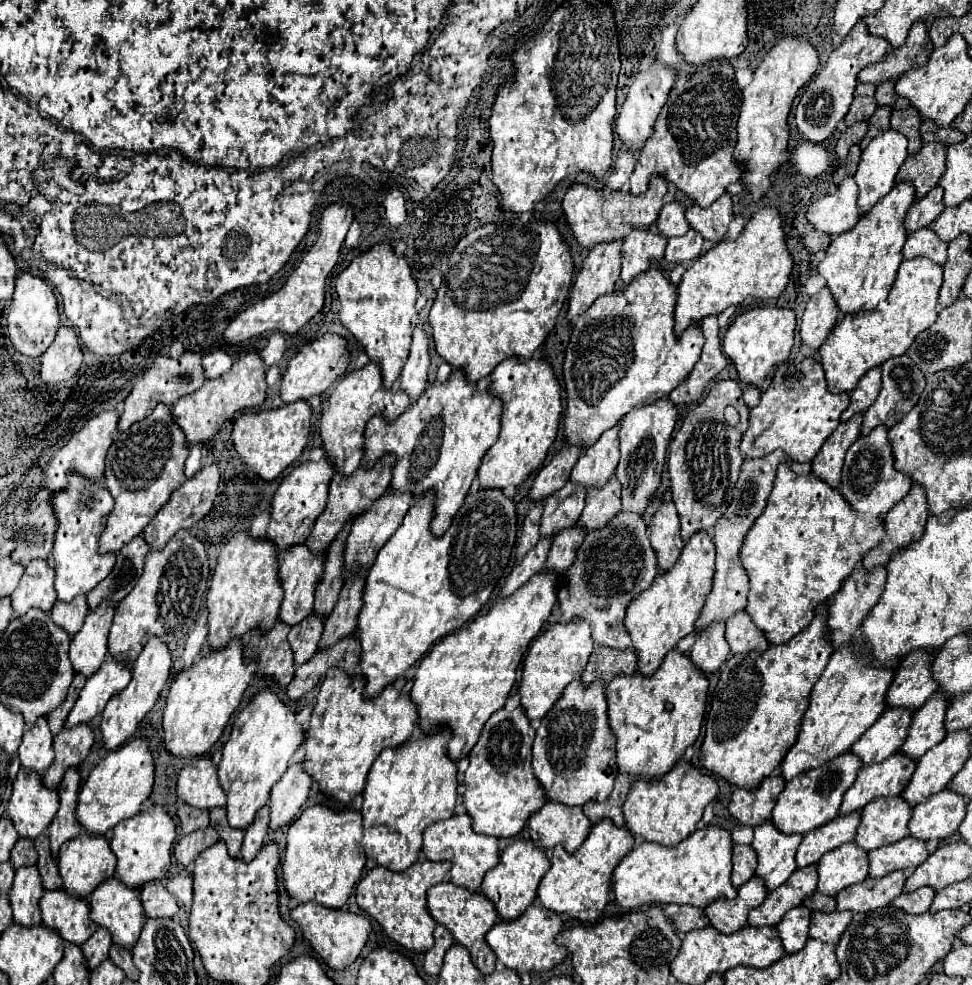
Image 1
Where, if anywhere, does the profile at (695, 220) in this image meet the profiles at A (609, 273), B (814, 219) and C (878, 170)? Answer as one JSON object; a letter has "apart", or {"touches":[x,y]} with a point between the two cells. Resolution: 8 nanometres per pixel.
{"A":"apart","B":"apart","C":"apart"}

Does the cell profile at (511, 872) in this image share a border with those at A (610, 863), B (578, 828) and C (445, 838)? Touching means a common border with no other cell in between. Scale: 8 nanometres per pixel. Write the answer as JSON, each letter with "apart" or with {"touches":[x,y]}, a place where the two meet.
{"A":{"touches":[543,875]},"B":{"touches":[538,846]},"C":{"touches":[487,872]}}

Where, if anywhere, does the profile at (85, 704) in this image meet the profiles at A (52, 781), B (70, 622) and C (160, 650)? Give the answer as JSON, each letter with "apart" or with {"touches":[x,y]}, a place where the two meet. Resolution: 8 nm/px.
{"A":{"touches":[77,725]},"B":"apart","C":{"touches":[120,692]}}

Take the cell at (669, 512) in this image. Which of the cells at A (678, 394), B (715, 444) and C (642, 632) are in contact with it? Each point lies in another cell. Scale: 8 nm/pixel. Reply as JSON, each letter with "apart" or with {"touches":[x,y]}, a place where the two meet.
{"A":"apart","B":{"touches":[679,521]},"C":{"touches":[676,560]}}

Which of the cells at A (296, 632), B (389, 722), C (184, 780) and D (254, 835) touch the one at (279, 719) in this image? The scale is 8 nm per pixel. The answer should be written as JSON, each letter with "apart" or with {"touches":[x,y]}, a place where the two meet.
{"A":"apart","B":{"touches":[303,738]},"C":{"touches":[220,786]},"D":{"touches":[255,816]}}

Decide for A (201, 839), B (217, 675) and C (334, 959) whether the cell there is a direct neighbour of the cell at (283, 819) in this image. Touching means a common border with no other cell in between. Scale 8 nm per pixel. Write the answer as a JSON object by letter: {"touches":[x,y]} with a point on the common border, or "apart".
{"A":"apart","B":"apart","C":"apart"}

